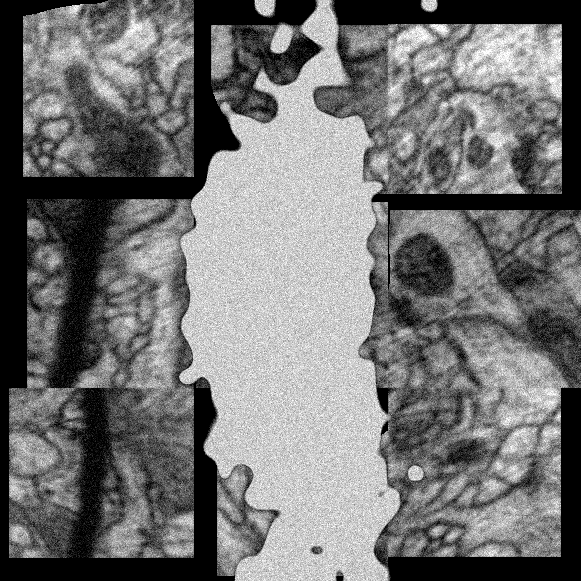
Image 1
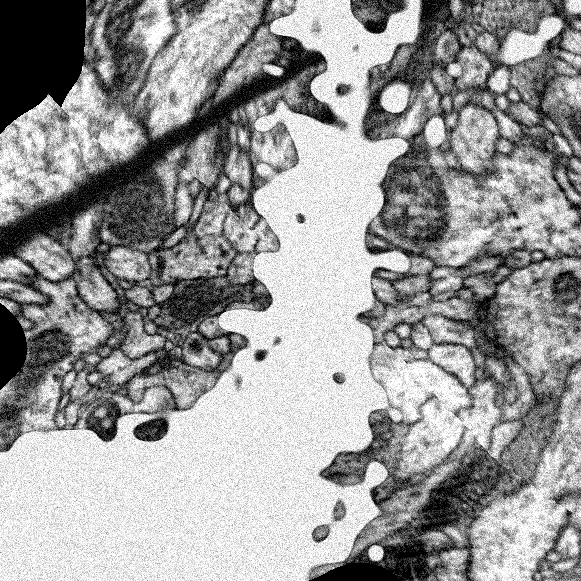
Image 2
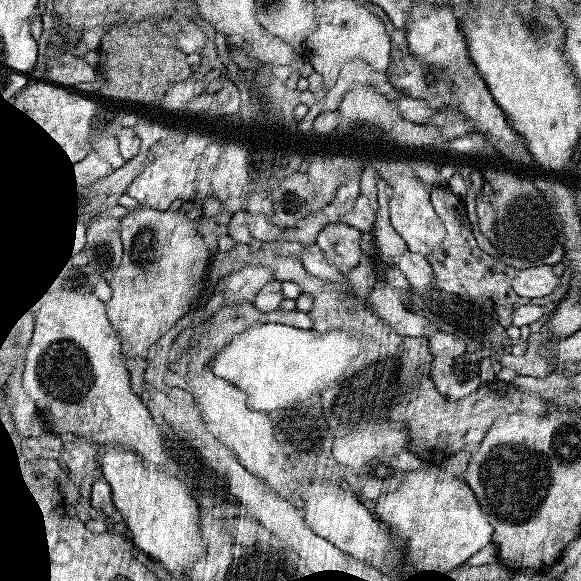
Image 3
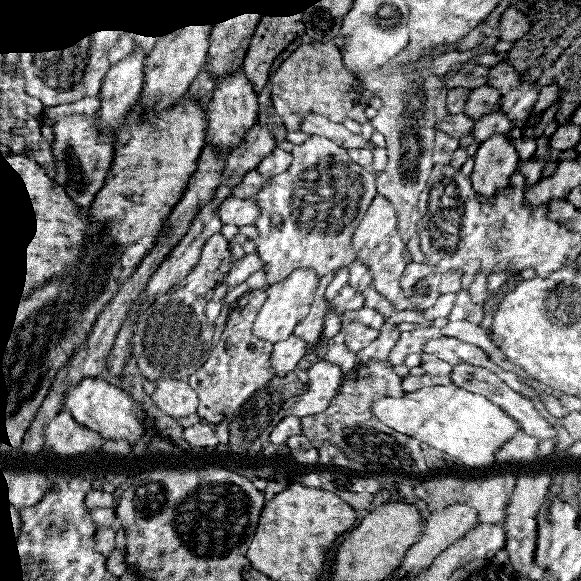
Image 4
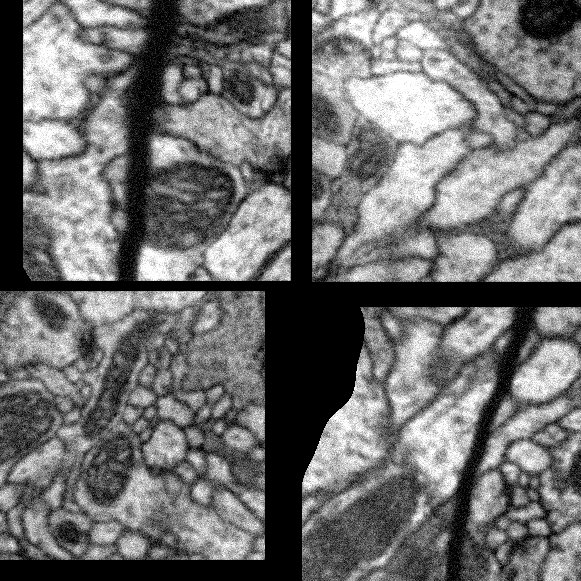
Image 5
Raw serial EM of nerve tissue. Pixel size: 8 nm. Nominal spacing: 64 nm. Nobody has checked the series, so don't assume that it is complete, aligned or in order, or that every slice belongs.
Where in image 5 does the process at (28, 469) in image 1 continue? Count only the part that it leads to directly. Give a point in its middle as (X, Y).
(573, 553)

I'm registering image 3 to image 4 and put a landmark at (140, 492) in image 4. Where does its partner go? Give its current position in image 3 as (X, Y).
(576, 431)

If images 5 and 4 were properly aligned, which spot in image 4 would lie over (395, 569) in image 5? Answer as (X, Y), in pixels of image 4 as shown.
(96, 351)

